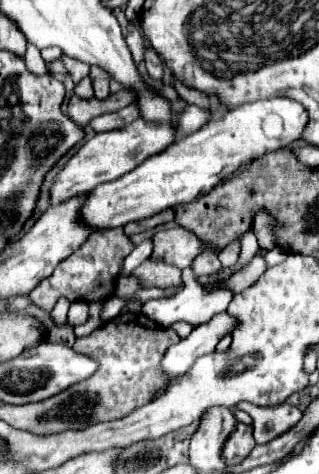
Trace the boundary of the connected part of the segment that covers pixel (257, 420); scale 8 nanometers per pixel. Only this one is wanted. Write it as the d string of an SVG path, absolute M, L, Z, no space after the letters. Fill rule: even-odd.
M240 402L238 409L246 411L253 419L253 436L258 445L266 445L278 435L292 429L298 423L302 411L294 405L280 407L259 407L248 402Z

